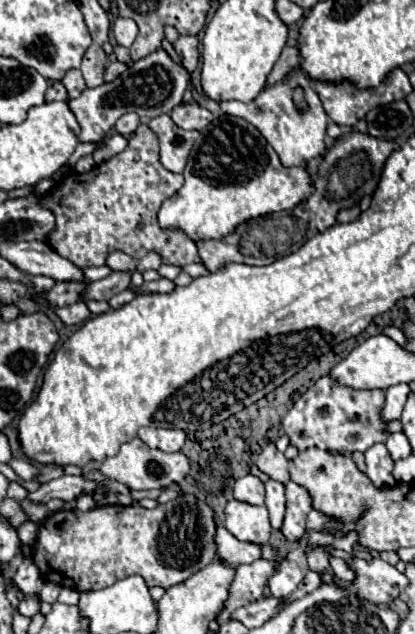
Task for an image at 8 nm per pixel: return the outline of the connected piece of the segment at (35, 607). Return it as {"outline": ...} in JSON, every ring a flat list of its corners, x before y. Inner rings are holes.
{"outline":[[24,597,18,605,18,613,24,617,32,617,38,611,40,611,40,599,38,597]]}

